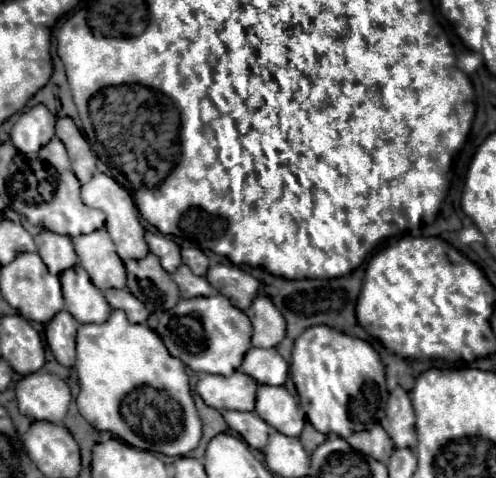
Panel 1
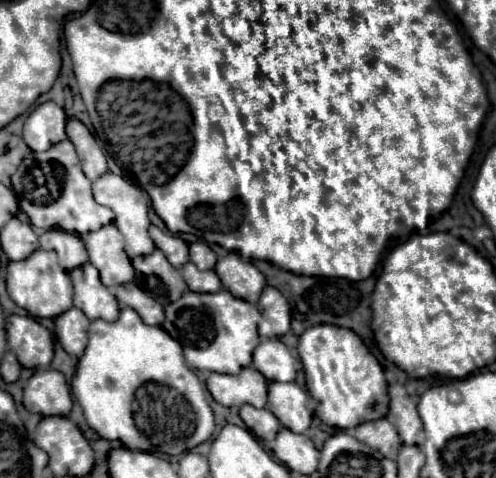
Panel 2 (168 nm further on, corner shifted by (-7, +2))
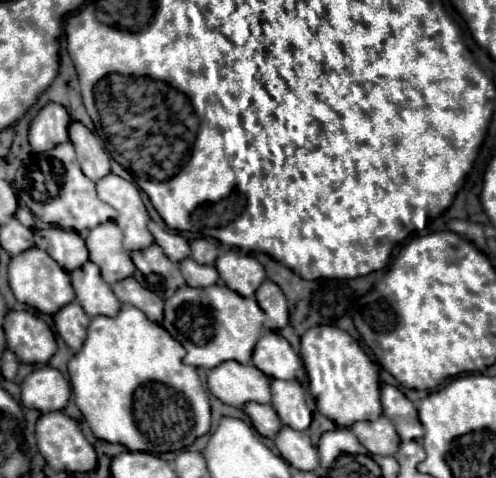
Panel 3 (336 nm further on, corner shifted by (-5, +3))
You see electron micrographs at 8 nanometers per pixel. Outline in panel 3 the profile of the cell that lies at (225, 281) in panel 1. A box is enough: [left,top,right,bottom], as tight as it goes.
[215,250,265,298]

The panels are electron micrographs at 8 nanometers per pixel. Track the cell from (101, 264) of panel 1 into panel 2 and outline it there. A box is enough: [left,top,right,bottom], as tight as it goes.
[79,223,135,287]

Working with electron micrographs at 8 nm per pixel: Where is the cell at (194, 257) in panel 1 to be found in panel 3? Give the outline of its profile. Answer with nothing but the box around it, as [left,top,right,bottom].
[191,238,219,264]

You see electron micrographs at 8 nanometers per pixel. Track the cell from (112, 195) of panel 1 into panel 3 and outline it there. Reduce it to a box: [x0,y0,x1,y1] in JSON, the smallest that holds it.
[95,174,153,252]

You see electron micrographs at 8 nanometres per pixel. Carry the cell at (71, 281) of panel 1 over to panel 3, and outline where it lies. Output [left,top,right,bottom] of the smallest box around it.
[71,262,121,316]

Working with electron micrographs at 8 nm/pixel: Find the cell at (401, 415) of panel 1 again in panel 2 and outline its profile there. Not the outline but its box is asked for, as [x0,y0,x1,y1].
[387,383,425,445]

